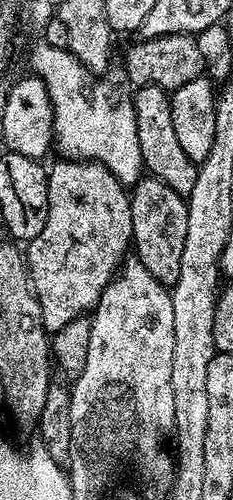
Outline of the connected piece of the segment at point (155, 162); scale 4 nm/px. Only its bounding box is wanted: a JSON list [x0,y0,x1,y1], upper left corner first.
[134,86,199,195]

